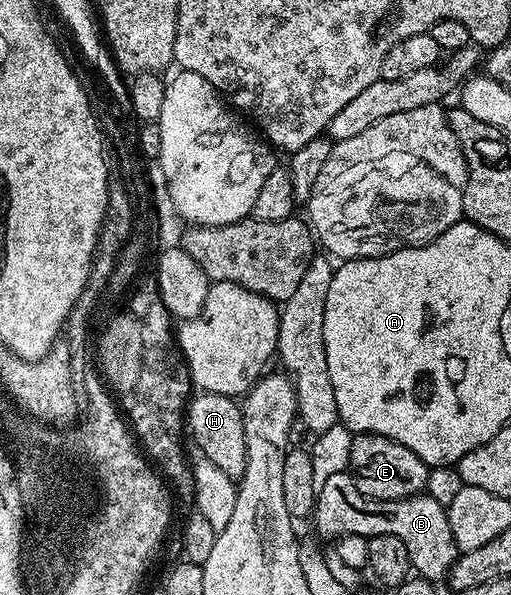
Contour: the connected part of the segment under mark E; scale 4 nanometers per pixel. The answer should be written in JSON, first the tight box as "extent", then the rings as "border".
{"extent":[349,433,432,500],"border":[[[358,433],[351,441],[349,470],[358,480],[360,493],[376,500],[400,500],[421,495],[430,483],[432,469],[412,449],[400,445],[383,435]]]}

